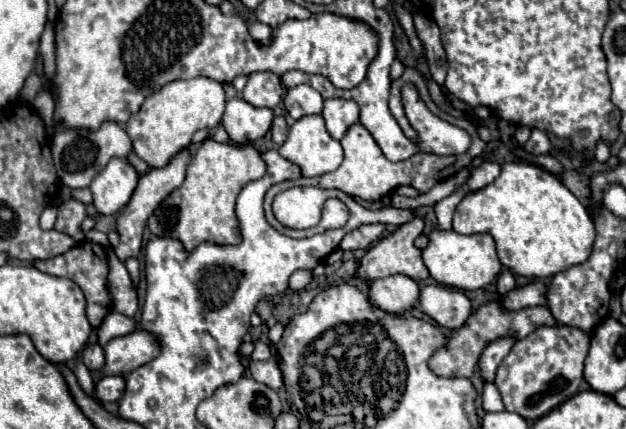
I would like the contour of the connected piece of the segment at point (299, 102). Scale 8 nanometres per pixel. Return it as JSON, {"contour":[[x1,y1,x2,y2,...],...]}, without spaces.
{"contour":[[308,84,294,86,284,96,284,106,294,120,310,116,310,114,320,114,322,102,324,102,322,96]]}

